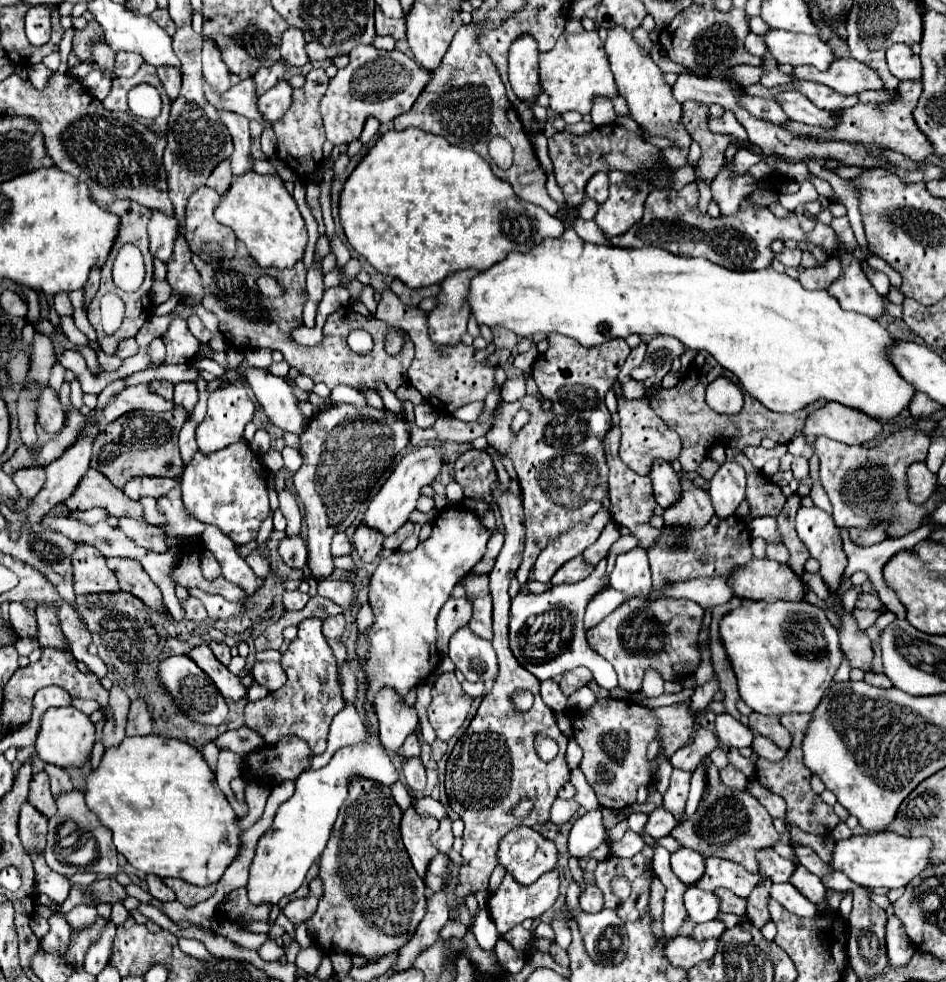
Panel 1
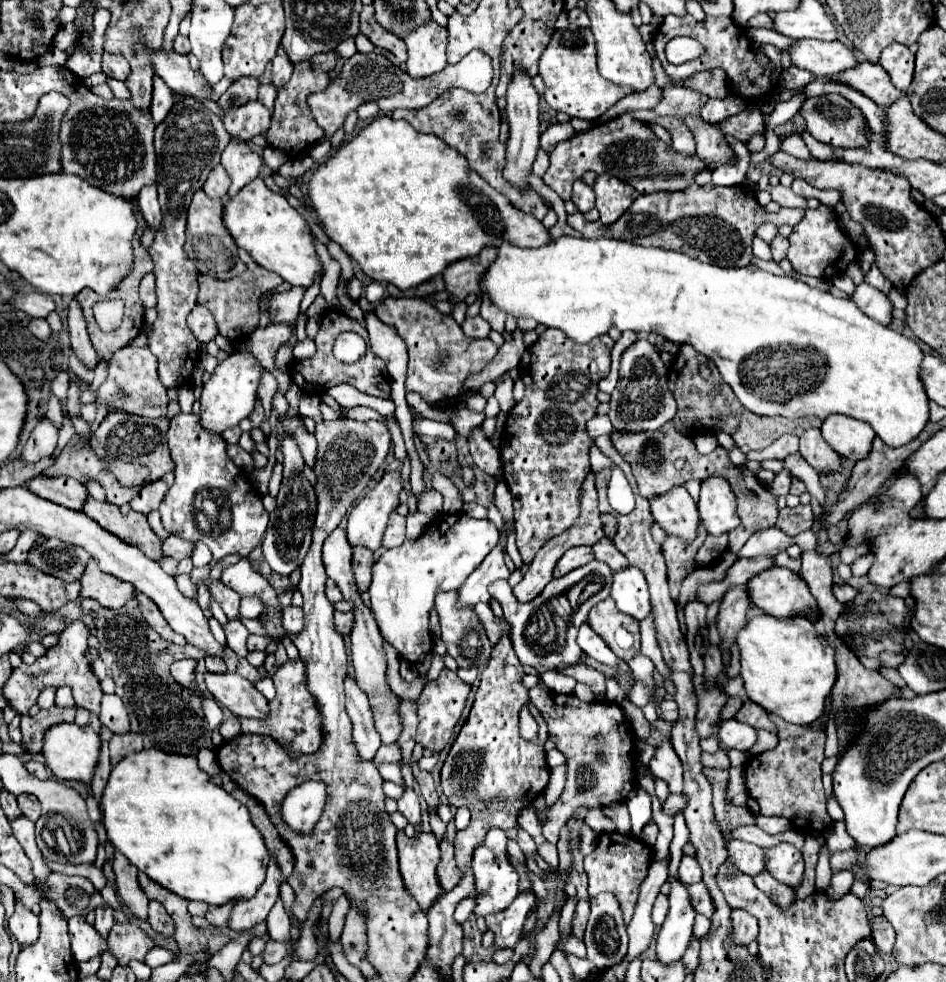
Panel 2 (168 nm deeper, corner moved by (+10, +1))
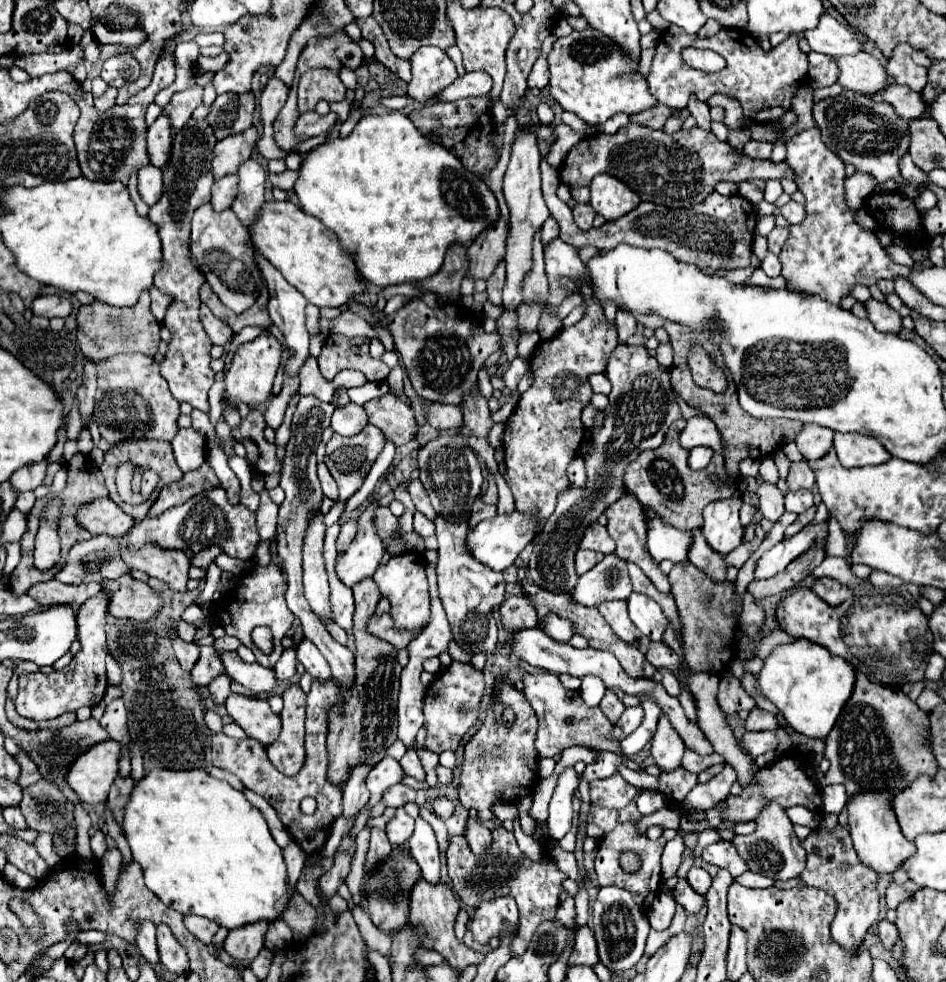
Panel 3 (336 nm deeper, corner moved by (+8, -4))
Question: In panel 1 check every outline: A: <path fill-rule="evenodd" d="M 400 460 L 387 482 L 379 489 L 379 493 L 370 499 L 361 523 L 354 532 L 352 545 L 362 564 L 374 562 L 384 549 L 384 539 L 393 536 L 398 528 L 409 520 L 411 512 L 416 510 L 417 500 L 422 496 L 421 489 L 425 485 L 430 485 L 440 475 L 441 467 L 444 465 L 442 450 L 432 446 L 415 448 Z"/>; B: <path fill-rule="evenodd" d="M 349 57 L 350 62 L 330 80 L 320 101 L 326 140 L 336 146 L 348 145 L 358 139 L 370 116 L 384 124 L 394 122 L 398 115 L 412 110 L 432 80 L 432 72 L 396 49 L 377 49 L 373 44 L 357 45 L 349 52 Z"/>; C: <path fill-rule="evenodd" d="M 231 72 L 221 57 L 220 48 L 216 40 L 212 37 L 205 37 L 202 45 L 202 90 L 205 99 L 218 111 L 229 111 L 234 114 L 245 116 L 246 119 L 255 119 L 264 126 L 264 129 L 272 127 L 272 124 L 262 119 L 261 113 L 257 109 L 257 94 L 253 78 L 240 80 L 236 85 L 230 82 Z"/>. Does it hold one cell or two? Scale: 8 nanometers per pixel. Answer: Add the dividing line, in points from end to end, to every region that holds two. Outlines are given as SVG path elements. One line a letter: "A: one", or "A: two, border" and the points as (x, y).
A: two, border (360, 524), (376, 530), (385, 538)
B: one
C: two, border (203, 79), (218, 91), (223, 91), (229, 85), (232, 85)

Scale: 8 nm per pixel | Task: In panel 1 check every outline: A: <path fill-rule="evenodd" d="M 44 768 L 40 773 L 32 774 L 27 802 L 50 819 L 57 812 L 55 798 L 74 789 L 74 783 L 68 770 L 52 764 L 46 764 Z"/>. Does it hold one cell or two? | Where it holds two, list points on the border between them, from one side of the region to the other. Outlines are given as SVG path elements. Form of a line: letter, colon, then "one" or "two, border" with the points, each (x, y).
A: two, border (44, 770), (49, 784), (54, 798)

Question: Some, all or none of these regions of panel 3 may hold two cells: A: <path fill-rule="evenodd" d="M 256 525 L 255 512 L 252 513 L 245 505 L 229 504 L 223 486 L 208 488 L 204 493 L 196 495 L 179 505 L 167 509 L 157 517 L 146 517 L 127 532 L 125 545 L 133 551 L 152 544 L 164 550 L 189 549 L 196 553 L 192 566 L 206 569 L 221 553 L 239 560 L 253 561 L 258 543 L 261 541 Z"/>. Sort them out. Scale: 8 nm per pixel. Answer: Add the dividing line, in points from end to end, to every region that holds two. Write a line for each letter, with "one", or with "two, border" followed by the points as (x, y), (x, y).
A: two, border (224, 551), (223, 547), (216, 543), (209, 544), (195, 552)

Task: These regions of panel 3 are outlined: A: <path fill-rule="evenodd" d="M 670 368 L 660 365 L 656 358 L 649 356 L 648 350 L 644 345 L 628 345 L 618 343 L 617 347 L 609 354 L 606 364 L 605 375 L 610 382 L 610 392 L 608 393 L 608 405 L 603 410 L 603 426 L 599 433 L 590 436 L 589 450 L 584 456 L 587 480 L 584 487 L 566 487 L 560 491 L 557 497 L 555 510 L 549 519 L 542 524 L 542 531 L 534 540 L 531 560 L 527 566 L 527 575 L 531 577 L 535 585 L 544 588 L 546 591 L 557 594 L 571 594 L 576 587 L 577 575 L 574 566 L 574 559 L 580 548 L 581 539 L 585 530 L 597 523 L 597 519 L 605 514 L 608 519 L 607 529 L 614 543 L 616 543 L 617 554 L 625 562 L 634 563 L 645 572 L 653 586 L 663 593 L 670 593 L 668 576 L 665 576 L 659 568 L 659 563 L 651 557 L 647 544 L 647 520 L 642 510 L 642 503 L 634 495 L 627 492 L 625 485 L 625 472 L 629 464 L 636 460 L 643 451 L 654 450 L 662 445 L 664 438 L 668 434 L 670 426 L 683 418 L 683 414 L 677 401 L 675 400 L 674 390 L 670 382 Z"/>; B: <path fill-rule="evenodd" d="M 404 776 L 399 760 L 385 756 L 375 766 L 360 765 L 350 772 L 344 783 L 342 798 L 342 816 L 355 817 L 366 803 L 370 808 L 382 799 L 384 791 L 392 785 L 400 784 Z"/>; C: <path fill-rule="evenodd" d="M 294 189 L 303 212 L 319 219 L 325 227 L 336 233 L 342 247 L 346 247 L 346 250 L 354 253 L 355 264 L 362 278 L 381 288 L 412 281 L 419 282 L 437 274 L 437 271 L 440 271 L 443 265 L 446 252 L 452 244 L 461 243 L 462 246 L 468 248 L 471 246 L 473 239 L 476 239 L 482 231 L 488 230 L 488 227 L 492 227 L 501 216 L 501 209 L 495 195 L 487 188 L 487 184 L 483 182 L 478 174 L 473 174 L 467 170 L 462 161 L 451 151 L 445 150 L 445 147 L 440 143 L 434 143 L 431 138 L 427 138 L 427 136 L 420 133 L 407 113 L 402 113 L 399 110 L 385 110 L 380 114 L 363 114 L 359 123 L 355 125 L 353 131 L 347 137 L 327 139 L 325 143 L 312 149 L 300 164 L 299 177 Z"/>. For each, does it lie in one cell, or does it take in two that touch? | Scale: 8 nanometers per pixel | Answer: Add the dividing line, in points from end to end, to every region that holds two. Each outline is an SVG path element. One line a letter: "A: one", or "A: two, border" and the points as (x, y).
A: two, border (626, 491), (615, 502), (603, 513)
B: two, border (372, 766), (365, 777), (365, 786), (370, 795), (368, 802)
C: one

